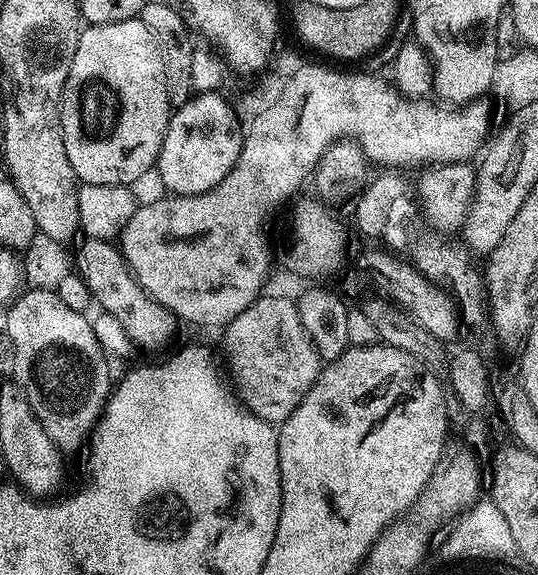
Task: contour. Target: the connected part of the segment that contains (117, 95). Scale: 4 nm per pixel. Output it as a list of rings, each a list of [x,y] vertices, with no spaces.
[[[137,19],[88,25],[78,39],[78,51],[74,51],[70,75],[66,75],[60,96],[62,143],[66,143],[66,159],[70,159],[70,167],[74,167],[77,182],[85,185],[135,186],[139,177],[153,172],[168,130],[169,116],[162,51],[158,51],[158,43],[154,43],[154,35],[150,35],[146,23]]]

